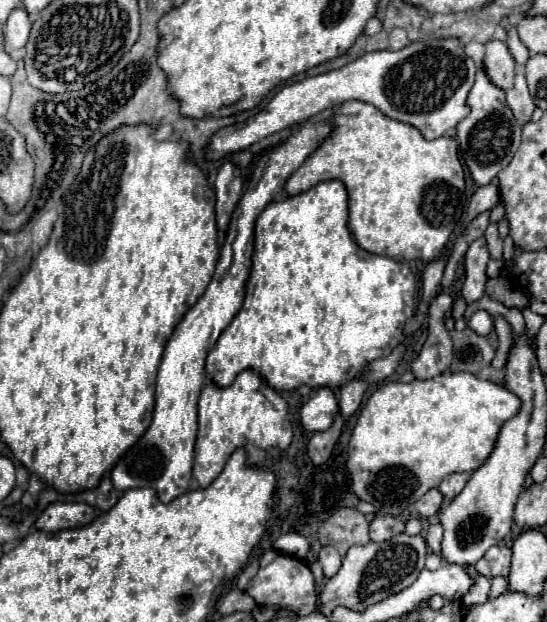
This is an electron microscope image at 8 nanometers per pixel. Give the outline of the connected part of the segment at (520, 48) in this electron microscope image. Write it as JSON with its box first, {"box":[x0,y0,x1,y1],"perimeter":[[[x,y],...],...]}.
{"box":[500,17,530,65],"perimeter":[[[502,17],[500,25],[502,25],[502,27],[506,29],[506,33],[508,33],[506,45],[508,45],[510,53],[512,53],[512,57],[514,57],[514,61],[520,63],[520,65],[524,65],[524,63],[528,61],[528,57],[530,57],[530,51],[522,45],[522,41],[520,41],[520,37],[518,37],[518,33],[516,33],[516,27],[508,21],[508,17]]]}

